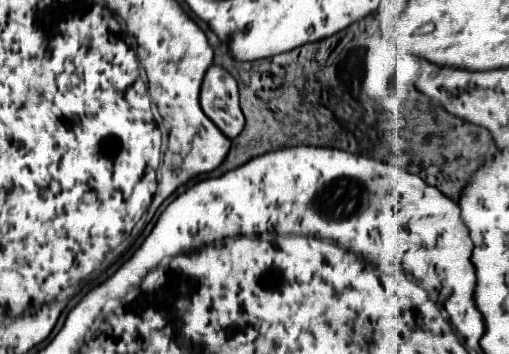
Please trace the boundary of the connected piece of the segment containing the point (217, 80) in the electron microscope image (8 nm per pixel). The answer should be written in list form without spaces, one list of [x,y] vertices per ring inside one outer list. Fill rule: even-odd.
[[[211,66],[207,70],[199,102],[203,112],[227,138],[235,138],[243,130],[245,118],[240,108],[238,84],[221,66]]]

